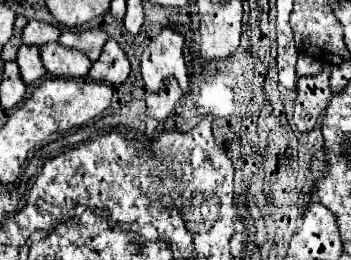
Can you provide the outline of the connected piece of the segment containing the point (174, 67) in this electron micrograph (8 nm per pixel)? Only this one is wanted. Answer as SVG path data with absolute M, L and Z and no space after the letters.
M164 28L156 38L150 40L140 58L142 78L150 92L160 92L170 76L174 76L180 88L188 92L188 72L182 48L184 48L184 38L172 28Z

